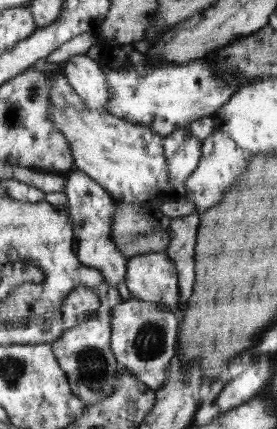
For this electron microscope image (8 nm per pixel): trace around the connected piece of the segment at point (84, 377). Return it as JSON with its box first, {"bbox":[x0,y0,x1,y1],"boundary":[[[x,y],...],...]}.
{"bbox":[51,280,123,405],"boundary":[[[104,280],[96,289],[101,300],[100,308],[90,313],[85,321],[80,320],[76,326],[66,329],[58,339],[51,343],[57,362],[69,378],[69,385],[86,405],[97,403],[114,392],[115,378],[123,369],[119,366],[111,348],[113,336],[112,307],[122,302],[121,295],[115,286]]]}

